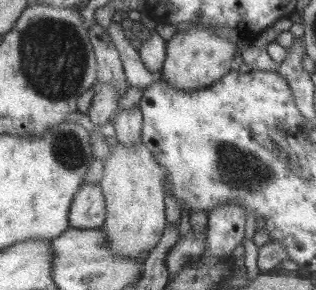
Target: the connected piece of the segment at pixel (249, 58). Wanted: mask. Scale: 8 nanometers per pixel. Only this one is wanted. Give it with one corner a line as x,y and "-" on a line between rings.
290,17
279,18
272,27
265,29
254,42
248,44
248,47
242,51
243,61
254,70
277,71
279,63
276,63
270,57
268,50
266,50
266,45
276,41
278,34
284,30
289,30
291,24

